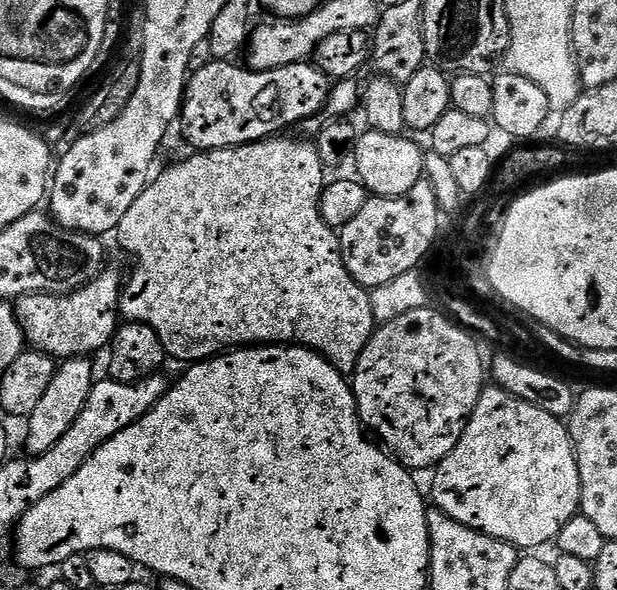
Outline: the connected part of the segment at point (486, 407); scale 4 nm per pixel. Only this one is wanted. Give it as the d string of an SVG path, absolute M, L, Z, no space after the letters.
M496 385L486 386L479 397L479 405L475 405L467 421L463 437L459 437L455 449L451 449L445 460L437 464L432 475L431 503L436 510L473 531L489 535L492 539L501 539L518 549L552 544L563 525L567 525L567 521L571 521L581 509L579 465L568 426L551 413Z

